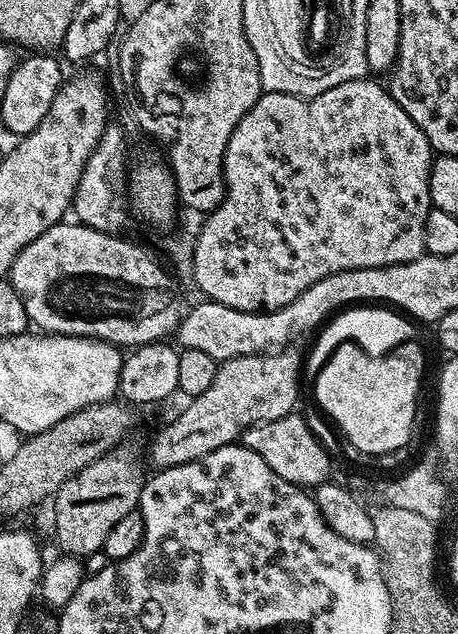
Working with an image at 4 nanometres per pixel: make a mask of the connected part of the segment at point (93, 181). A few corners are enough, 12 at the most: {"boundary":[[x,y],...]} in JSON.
{"boundary":[[106,125],[76,186],[74,216],[88,228],[122,231],[125,138]]}

